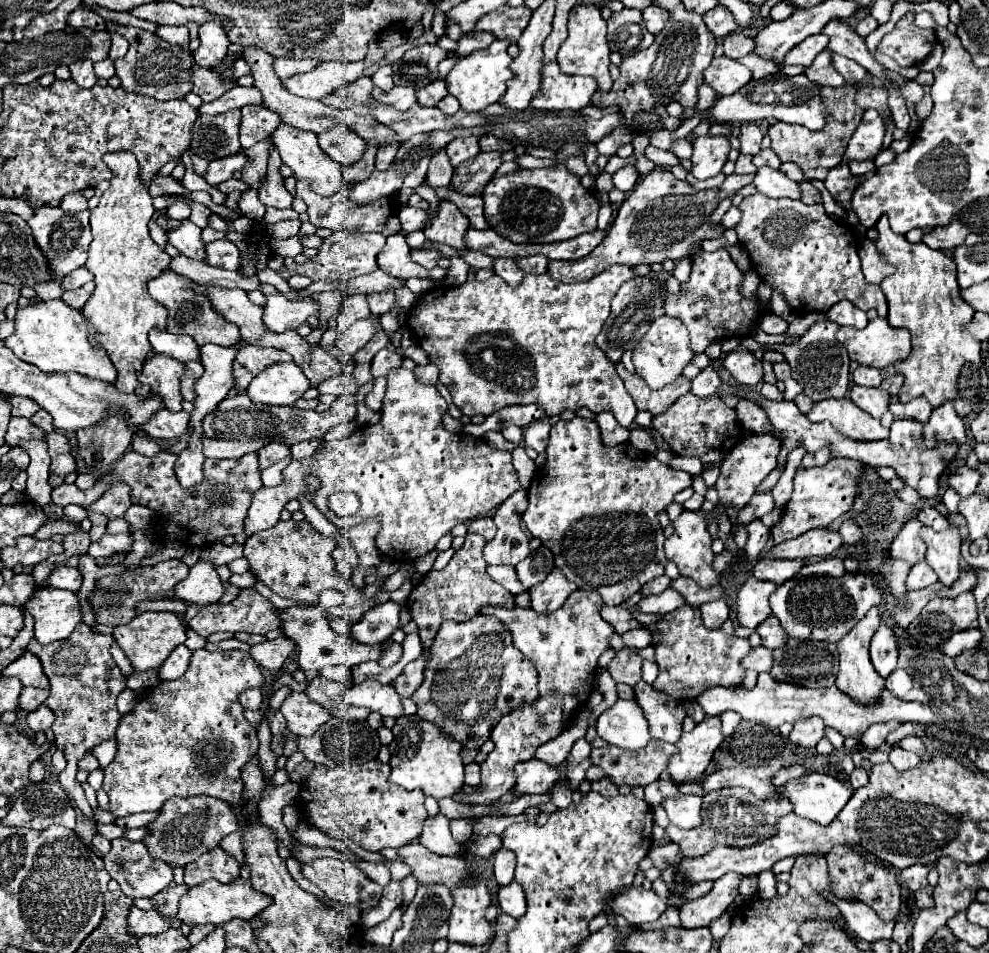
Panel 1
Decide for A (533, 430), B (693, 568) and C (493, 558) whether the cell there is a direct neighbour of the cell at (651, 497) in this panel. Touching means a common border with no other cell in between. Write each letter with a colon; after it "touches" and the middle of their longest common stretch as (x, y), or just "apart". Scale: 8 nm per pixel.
A: touches (547, 439)
B: touches (664, 550)
C: touches (524, 509)

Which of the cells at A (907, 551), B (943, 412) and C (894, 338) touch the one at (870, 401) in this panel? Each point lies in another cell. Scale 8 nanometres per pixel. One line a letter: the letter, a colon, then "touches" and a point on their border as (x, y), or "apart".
A: apart
B: apart
C: apart

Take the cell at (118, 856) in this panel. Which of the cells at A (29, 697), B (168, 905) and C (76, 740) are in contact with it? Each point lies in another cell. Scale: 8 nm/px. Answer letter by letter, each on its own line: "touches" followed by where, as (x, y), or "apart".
A: apart
B: touches (157, 892)
C: apart

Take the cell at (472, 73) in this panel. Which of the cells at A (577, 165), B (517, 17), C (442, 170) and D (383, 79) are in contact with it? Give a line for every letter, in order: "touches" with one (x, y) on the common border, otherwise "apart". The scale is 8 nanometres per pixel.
A: apart
B: touches (504, 39)
C: apart
D: apart

